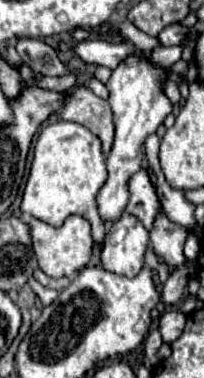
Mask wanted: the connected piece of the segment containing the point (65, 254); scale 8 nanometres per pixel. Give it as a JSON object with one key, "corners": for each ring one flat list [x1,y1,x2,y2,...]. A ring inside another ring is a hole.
{"corners":[[71,215,61,227,51,227,39,219,29,219,29,229,31,229,31,243,33,243,37,263,45,275,55,279,75,277,89,263,93,251,93,237,87,219,79,215]]}

